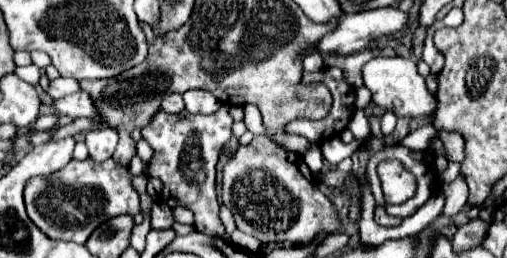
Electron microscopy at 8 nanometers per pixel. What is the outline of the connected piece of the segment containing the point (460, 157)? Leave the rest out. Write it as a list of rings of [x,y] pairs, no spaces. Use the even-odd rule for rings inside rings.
[[[438,131],[440,138],[444,142],[446,149],[445,158],[449,162],[457,162],[462,164],[465,159],[464,138],[458,132]]]

